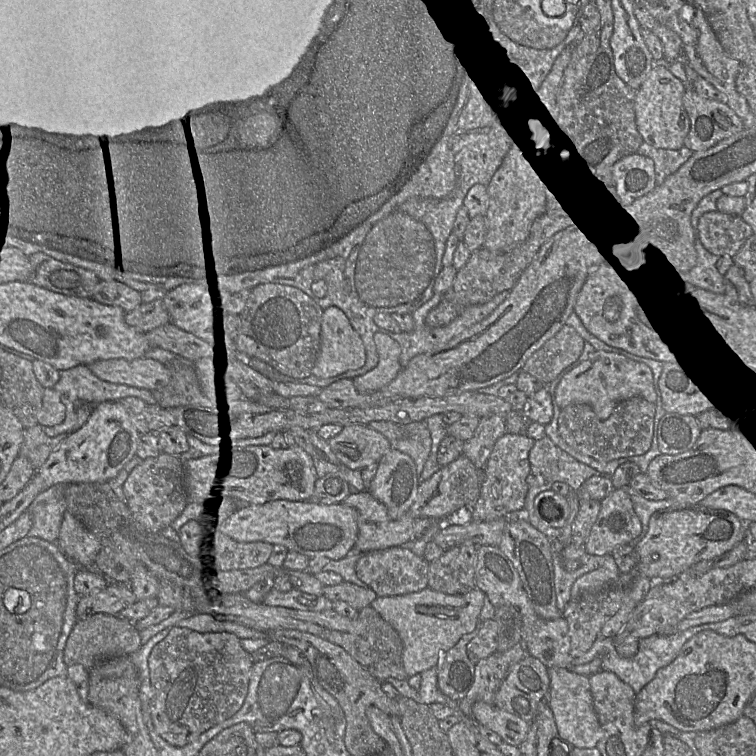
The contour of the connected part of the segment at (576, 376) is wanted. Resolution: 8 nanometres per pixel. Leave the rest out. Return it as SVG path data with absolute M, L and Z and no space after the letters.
M595 350L586 360L567 372L555 390L555 400L561 409L571 404L588 404L600 420L608 419L619 403L635 396L656 403L651 368L624 355L601 350Z

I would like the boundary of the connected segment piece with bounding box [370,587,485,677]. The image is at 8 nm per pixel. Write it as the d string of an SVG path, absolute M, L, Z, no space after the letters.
M429 587L406 595L377 597L372 606L380 616L399 634L403 643L402 664L408 677L420 674L436 667L442 656L451 649L462 636L472 632L480 623L479 615L483 607L485 594L474 588L462 595L449 595L432 590Z

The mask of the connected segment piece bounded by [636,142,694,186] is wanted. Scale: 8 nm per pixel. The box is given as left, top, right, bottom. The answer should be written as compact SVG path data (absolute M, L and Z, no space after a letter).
M643 142L636 154L647 156L653 160L656 186L659 186L686 163L694 152L686 147L678 150L660 149Z

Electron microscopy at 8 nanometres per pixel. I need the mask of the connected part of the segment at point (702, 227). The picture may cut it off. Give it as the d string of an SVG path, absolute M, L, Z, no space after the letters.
M716 210L700 217L696 234L710 253L733 257L744 242L753 235L753 231L739 215Z

